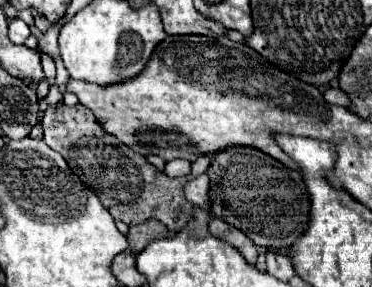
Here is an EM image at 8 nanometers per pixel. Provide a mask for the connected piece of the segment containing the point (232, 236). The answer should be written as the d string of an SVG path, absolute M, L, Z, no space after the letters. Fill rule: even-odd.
M213 218L209 222L209 230L213 236L219 236L221 240L233 244L249 264L255 264L257 262L257 246L251 242L251 238L247 238L239 228L235 226L229 226L227 222L219 220L219 218Z

